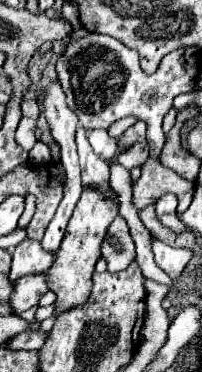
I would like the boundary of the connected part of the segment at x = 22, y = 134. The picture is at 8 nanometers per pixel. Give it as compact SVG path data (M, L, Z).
M21 118L21 122L19 122L19 128L17 128L17 144L25 150L25 152L29 152L33 146L35 146L35 142L37 142L37 138L35 138L35 128L37 128L37 122L35 120L31 120L31 118Z

